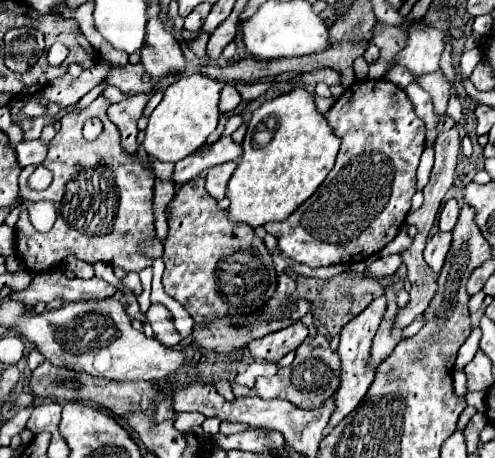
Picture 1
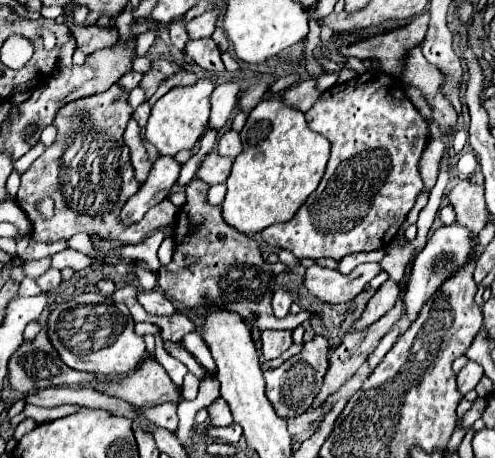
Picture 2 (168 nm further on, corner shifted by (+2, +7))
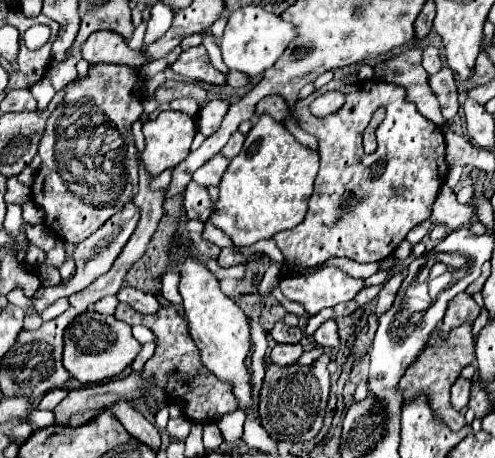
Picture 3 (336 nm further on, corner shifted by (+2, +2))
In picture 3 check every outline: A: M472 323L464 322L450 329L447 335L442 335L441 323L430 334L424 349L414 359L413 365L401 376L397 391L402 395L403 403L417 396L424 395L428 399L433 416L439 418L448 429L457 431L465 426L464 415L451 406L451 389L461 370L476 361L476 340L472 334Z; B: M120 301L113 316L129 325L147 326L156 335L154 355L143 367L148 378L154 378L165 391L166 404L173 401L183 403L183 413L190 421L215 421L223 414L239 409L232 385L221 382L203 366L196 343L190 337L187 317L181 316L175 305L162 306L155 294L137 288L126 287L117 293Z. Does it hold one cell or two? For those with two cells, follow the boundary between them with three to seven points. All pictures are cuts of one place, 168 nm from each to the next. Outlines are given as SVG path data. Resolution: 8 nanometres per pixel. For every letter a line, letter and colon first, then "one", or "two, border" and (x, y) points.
A: one
B: two, border (120, 302), (126, 303), (140, 313), (147, 314), (154, 313), (162, 306)

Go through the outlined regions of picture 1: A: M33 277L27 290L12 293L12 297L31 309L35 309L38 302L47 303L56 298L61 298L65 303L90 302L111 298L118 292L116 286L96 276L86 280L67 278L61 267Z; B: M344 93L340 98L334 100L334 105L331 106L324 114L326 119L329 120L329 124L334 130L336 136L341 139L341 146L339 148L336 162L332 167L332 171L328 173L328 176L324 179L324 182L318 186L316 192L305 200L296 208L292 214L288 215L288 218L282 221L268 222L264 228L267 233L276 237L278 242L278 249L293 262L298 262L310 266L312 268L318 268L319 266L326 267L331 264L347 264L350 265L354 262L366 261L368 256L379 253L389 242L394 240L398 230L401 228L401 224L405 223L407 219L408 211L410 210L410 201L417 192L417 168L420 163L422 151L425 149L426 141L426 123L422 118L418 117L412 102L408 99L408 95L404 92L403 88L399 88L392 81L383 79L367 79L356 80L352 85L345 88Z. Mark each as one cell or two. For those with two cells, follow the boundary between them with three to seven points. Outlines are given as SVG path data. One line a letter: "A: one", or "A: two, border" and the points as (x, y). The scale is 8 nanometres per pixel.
A: one
B: one

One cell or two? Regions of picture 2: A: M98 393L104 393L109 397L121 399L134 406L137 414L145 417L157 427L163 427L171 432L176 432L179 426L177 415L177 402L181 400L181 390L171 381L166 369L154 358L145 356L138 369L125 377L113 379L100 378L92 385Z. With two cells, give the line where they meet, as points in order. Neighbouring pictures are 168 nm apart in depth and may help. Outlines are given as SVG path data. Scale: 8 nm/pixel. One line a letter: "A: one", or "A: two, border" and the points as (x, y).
A: two, border (176, 402), (167, 401), (153, 406), (138, 406), (135, 408)

